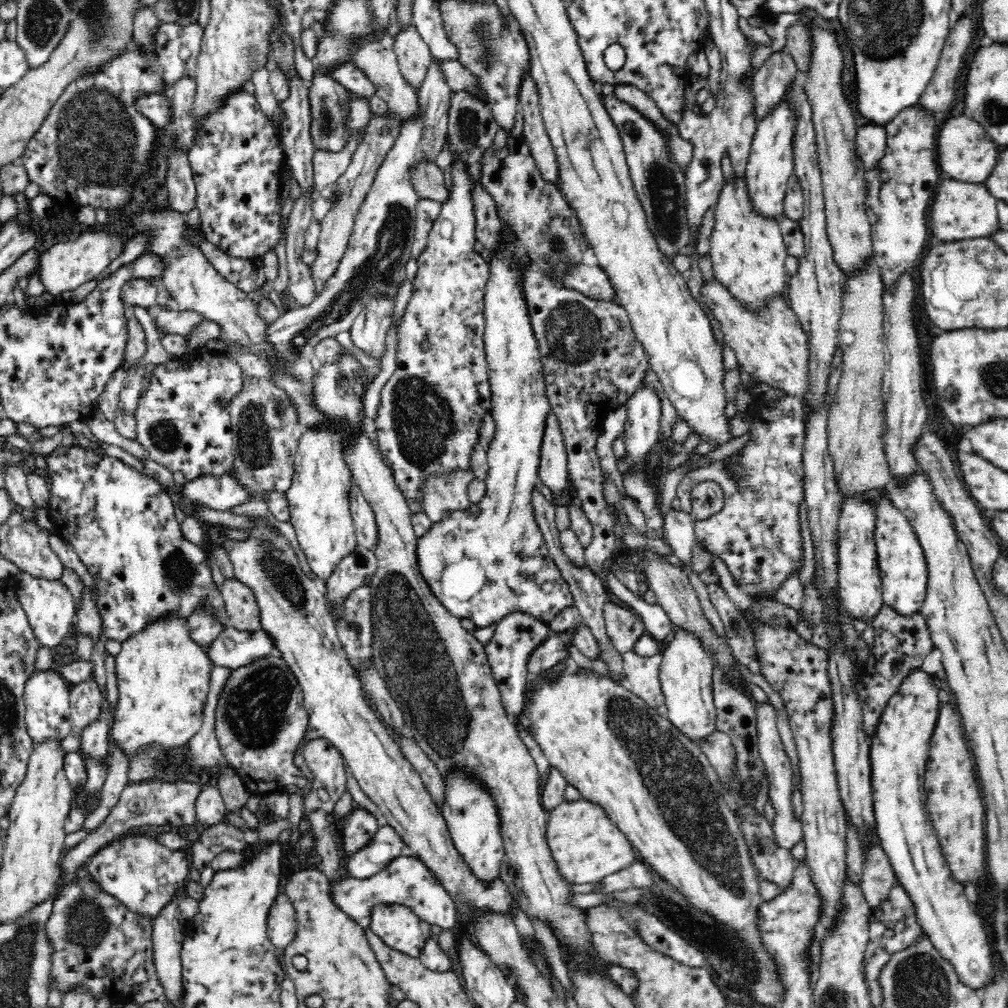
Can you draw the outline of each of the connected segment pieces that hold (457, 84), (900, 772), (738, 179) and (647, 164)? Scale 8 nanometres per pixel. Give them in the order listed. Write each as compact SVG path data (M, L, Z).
M460 61L444 62L442 71L446 75L446 79L450 89L455 94L466 93L478 101L480 104L489 104L489 98L483 90L483 85L479 82L476 74L472 73L468 67L462 65Z
M922 667L913 668L900 683L898 692L887 703L876 733L870 738L870 760L872 767L872 786L874 799L874 816L880 845L890 859L898 881L904 885L910 899L914 901L916 918L922 930L934 943L934 947L954 965L962 982L980 991L983 986L996 975L992 962L990 945L984 933L982 919L978 913L970 909L970 902L964 893L964 887L954 880L946 859L939 849L938 838L931 825L930 815L926 808L926 789L924 788L924 773L929 757L934 729L941 713L940 688L934 676L924 672Z
M745 175L726 178L714 206L714 230L710 234L709 256L715 277L745 303L760 306L772 293L784 294L790 279L784 268L786 255L779 220L757 210Z
M603 96L603 100L610 117L620 130L630 176L658 246L672 260L678 254L686 254L690 231L684 210L685 172L682 165L678 165L679 163L673 159L670 135L650 118L634 109L634 106L614 96Z

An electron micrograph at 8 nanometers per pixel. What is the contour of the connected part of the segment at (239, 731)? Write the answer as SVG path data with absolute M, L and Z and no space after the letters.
M273 653L232 671L217 705L216 736L220 741L224 759L232 763L251 795L264 796L288 786L298 786L302 789L308 784L308 778L294 762L296 750L302 743L308 727L309 715L304 707L302 689L296 675L282 656Z

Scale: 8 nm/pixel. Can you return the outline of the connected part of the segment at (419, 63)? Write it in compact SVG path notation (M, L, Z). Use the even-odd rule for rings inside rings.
M414 24L401 27L393 38L395 55L400 65L400 71L417 90L422 86L428 65L433 56L429 46Z

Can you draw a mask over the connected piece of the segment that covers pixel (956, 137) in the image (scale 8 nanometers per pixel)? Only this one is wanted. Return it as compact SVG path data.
M966 116L950 118L946 124L942 122L938 134L937 152L942 172L962 182L984 182L992 174L998 158L998 146L988 136L984 136L981 124L968 120Z

